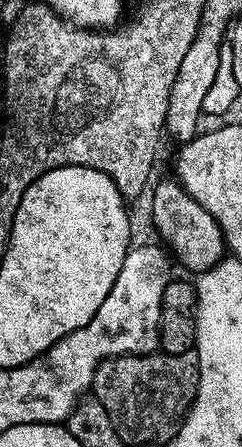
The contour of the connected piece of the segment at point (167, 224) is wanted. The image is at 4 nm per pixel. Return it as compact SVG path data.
M169 177L153 186L150 196L150 215L152 223L160 235L160 240L180 264L192 271L199 273L208 271L214 264L219 263L225 256L226 244L224 242L224 231L214 221L213 215L190 197L187 190L181 186L179 180Z

